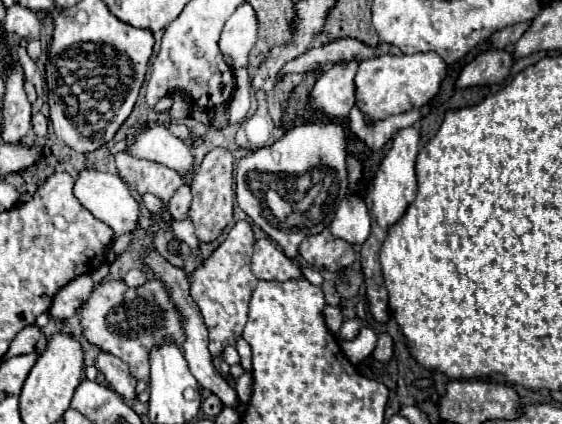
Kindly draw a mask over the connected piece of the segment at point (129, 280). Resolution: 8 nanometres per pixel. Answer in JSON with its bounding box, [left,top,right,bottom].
[124,270,146,288]

